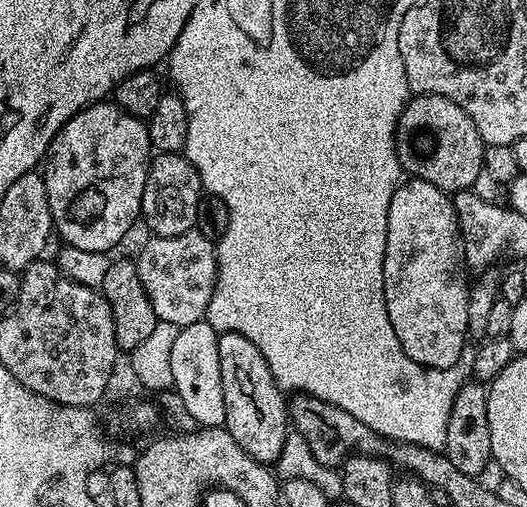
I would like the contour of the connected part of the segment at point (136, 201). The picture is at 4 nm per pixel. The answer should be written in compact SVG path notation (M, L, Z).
M101 101L85 107L56 134L48 146L42 174L52 210L52 222L67 246L108 253L115 243L123 241L124 234L140 219L142 189L146 189L153 151L145 120L135 119L115 101Z

